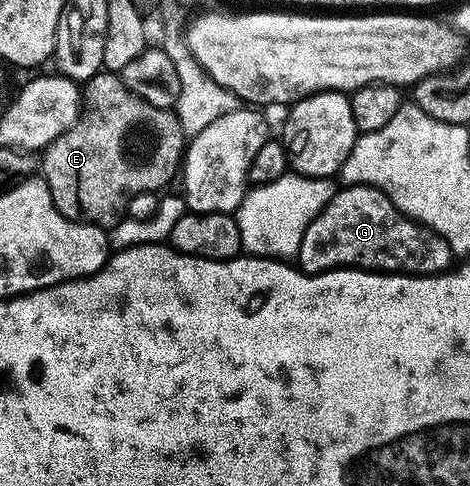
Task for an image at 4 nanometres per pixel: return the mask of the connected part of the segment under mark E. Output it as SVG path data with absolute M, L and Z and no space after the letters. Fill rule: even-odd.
M100 72L92 76L85 83L85 89L82 91L83 108L70 130L66 130L61 136L57 136L57 140L53 140L45 147L41 154L41 177L46 182L49 192L53 196L53 204L67 219L71 222L88 222L90 226L102 226L110 228L116 226L119 221L127 213L127 205L133 196L137 196L141 192L156 192L162 191L167 181L171 177L178 175L181 170L181 163L185 153L185 135L179 119L175 117L171 110L161 110L157 106L153 106L149 102L141 100L133 92L129 92L129 88L125 88L125 84L119 79L118 73L115 72Z

